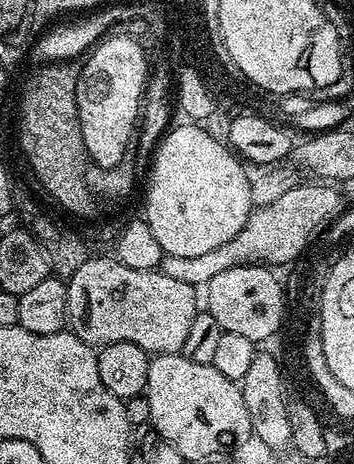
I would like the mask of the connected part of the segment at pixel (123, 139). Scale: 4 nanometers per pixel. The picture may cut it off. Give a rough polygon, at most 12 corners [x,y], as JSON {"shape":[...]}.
{"shape":[[107,35],[75,87],[86,153],[101,168],[131,151],[148,59]]}

